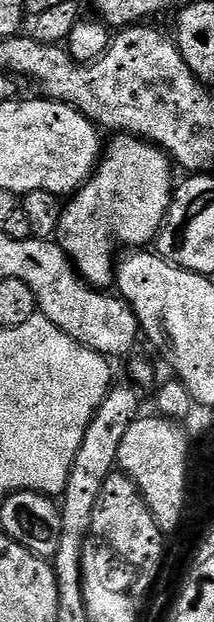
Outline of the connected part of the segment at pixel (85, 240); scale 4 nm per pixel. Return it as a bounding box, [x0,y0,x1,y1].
[57,134,173,286]

